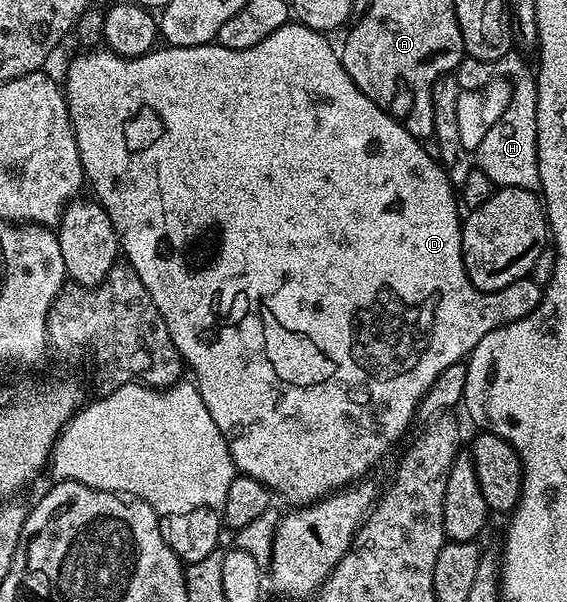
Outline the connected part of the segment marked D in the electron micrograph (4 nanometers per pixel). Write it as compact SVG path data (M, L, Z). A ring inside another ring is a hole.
M296 20L286 22L283 28L271 32L259 44L249 48L236 50L226 46L210 44L207 46L170 46L165 50L154 48L148 54L141 54L137 58L121 58L108 48L93 50L90 54L81 54L69 62L65 70L65 86L63 82L63 93L65 103L69 105L69 120L73 124L73 135L77 138L77 151L81 157L81 167L85 169L88 185L93 185L96 201L107 212L107 216L113 225L113 231L117 234L120 253L124 261L139 272L139 280L143 280L143 288L151 292L151 300L155 300L155 308L159 308L159 316L163 316L163 324L167 324L167 332L171 332L171 340L175 348L181 354L182 363L193 369L192 381L197 387L199 396L203 396L203 404L207 404L207 412L211 412L211 420L219 428L223 440L227 440L227 448L231 452L231 460L234 467L244 477L254 478L263 483L274 495L282 494L290 503L290 507L308 506L311 502L320 502L327 494L332 494L358 480L364 479L365 474L401 437L413 418L413 413L418 413L421 400L428 390L437 383L437 377L444 370L451 368L451 364L468 359L473 349L497 326L505 326L508 322L523 320L541 303L543 286L536 283L533 277L526 276L515 280L507 288L486 292L475 288L467 276L467 268L463 260L463 248L461 247L461 228L463 225L463 214L459 209L459 198L455 193L455 187L450 182L444 166L432 153L424 150L422 143L407 128L403 128L379 104L375 104L365 93L357 87L355 80L347 76L347 72L341 63L340 53L328 42L326 35L319 30L312 30L301 25Z

